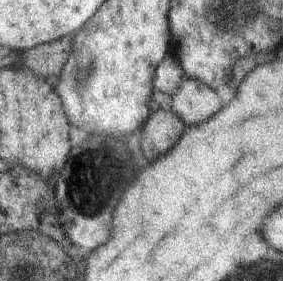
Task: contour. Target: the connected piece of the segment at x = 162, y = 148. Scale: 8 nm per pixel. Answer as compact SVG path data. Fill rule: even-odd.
M155 110L142 125L141 150L147 162L155 162L180 139L186 124L171 110Z

